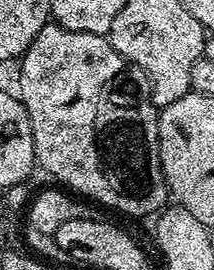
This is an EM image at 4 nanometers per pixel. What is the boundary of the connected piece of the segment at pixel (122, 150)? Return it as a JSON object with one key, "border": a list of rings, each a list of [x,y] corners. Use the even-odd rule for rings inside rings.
{"border":[[[48,24],[41,28],[41,32],[37,32],[37,36],[33,40],[33,44],[27,49],[24,54],[21,55],[21,61],[18,63],[19,66],[19,90],[17,89],[17,97],[20,102],[23,103],[25,112],[29,116],[29,124],[33,128],[33,144],[35,145],[35,161],[40,167],[44,166],[53,177],[56,178],[56,183],[62,184],[68,191],[74,192],[76,195],[82,196],[84,199],[90,200],[92,203],[98,204],[100,207],[112,206],[115,210],[120,210],[123,214],[151,214],[154,215],[156,212],[164,209],[165,203],[169,198],[169,191],[167,188],[167,181],[163,175],[163,165],[161,164],[161,152],[159,151],[159,110],[151,103],[150,97],[144,96],[143,98],[139,94],[135,94],[135,86],[127,79],[127,70],[129,71],[129,63],[119,55],[114,48],[111,47],[110,41],[104,35],[101,34],[90,34],[89,32],[73,32],[67,30],[64,26],[58,24]]]}

